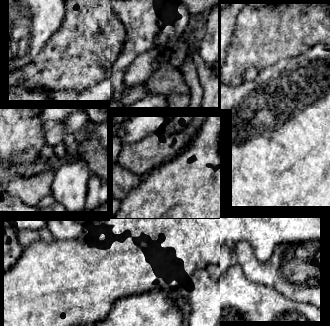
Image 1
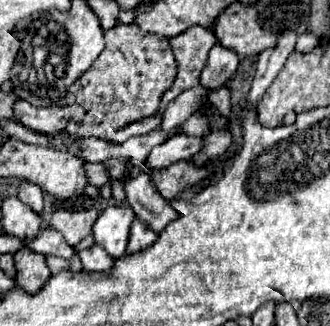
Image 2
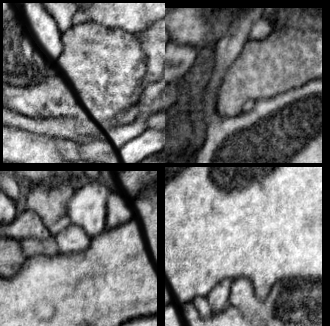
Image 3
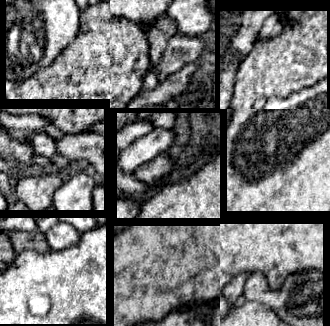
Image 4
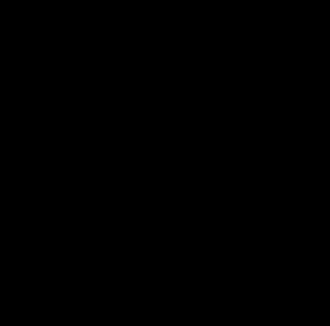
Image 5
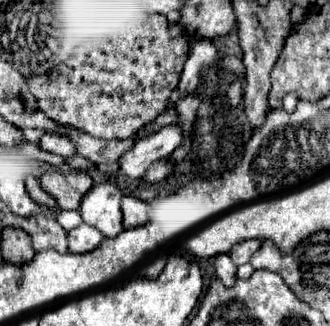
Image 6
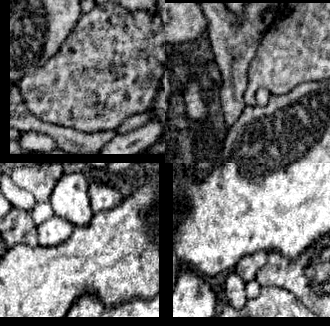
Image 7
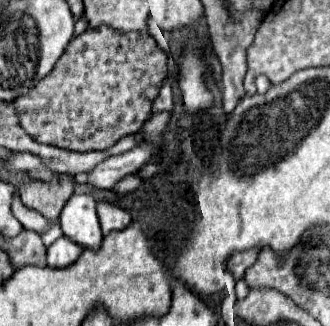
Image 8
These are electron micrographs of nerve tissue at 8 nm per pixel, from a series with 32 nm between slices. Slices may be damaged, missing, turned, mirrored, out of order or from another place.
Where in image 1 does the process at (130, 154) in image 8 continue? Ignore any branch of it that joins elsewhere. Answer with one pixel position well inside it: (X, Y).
(132, 131)

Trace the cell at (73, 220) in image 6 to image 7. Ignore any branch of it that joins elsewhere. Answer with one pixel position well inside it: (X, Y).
(43, 211)

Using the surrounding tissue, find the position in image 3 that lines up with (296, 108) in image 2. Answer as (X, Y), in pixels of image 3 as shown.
(256, 96)

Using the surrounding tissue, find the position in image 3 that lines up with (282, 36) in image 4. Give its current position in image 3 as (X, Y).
(270, 37)

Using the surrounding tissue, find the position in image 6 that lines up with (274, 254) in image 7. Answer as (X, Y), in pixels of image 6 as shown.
(269, 241)

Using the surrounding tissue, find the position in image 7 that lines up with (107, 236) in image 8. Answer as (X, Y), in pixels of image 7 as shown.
(97, 215)

